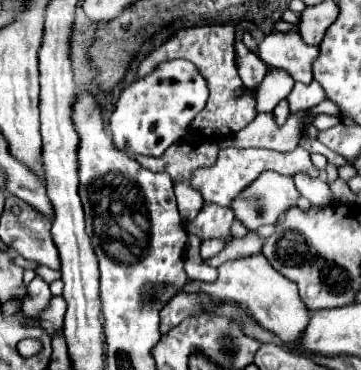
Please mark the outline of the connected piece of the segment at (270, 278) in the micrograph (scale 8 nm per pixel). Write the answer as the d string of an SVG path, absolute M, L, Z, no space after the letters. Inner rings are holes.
M255 254L249 258L241 258L235 262L225 262L219 268L219 278L215 282L205 283L192 281L183 287L183 292L187 294L209 294L211 298L219 300L233 300L239 304L245 304L253 318L269 332L279 336L279 340L291 348L295 348L303 332L309 324L311 310L305 306L297 292L297 284L283 278L277 270L271 270L271 264L263 258L263 254Z

